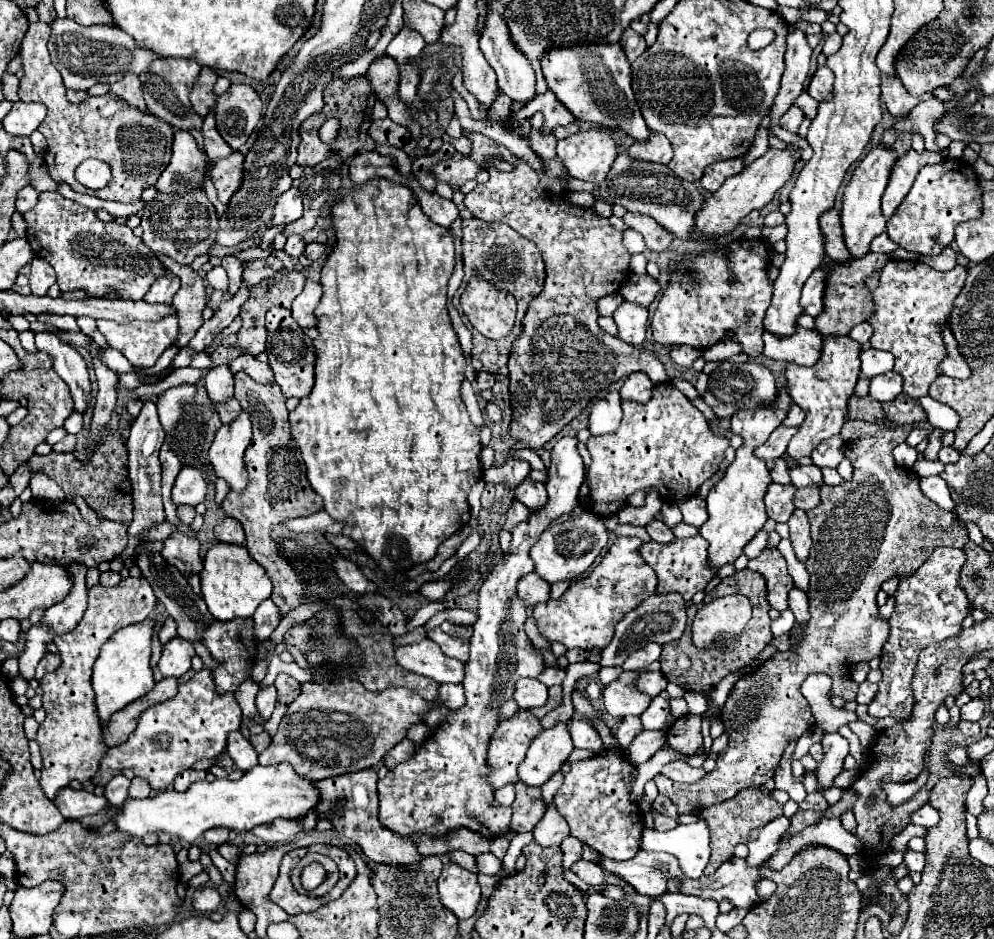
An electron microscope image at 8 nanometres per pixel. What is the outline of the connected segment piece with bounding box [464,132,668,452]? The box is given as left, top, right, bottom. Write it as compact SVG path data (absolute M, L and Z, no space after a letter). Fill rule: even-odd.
M464 132L472 140L472 160L478 160L484 164L484 168L490 174L490 180L486 184L478 184L472 192L466 194L464 204L466 208L486 222L504 222L510 228L514 228L520 236L530 238L542 252L544 264L546 264L546 282L542 292L530 302L528 312L524 316L524 334L518 336L510 350L508 370L510 370L510 404L512 404L512 422L510 422L510 436L518 442L528 444L530 450L542 448L546 442L550 442L566 424L570 424L592 398L596 398L602 390L606 390L606 384L614 384L624 376L630 376L634 372L644 372L650 376L654 384L666 382L666 370L660 364L660 360L654 356L654 352L630 346L616 336L604 334L604 330L598 326L598 300L618 292L622 282L626 280L630 254L622 246L622 232L614 230L606 218L600 218L592 208L582 206L570 206L562 200L560 194L564 194L564 186L556 180L558 176L566 174L564 164L556 158L552 162L544 162L546 174L538 174L534 168L530 168L522 158L508 152L504 146L494 144L482 134L470 134ZM494 158L504 158L516 166L514 172L498 172L492 168Z

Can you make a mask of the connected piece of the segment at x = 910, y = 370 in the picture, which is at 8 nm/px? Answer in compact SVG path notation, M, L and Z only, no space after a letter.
M888 260L880 272L880 284L872 294L876 312L868 318L870 326L874 328L870 344L876 350L894 354L894 372L904 378L904 394L912 398L926 396L928 386L940 374L938 362L946 354L940 328L948 322L954 298L960 294L964 280L964 266L938 272L920 260Z

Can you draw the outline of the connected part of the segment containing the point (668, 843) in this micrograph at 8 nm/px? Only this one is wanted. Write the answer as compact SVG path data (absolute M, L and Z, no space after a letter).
M696 812L696 822L686 826L676 826L668 832L658 832L654 828L644 828L640 838L642 850L662 850L674 854L686 878L700 878L704 866L710 860L710 830L700 812Z

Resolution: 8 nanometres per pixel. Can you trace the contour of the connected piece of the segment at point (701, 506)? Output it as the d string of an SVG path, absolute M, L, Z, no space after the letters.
M690 496L686 500L680 500L678 508L680 508L682 516L684 516L684 522L692 524L696 528L700 528L706 522L706 518L708 518L708 514L706 514L706 502L702 498Z

